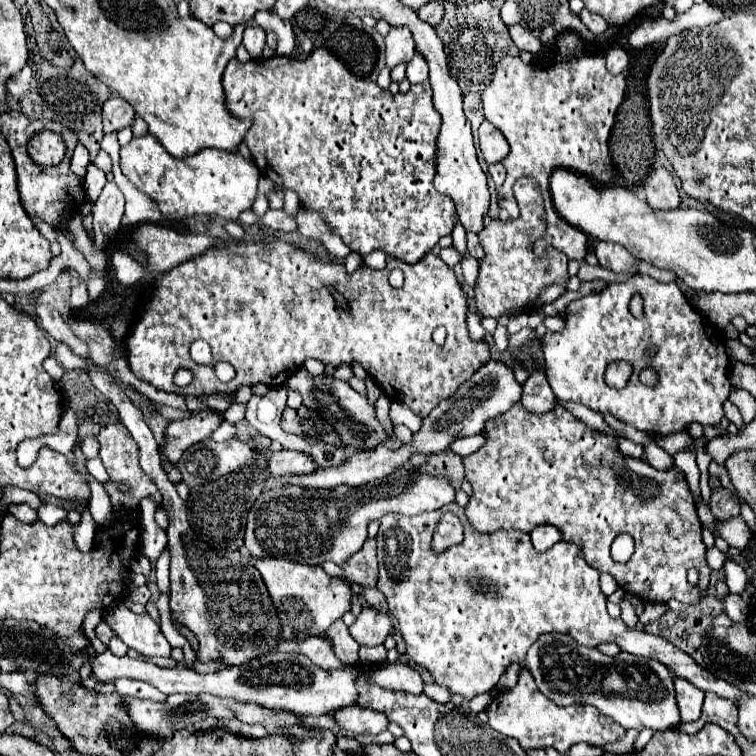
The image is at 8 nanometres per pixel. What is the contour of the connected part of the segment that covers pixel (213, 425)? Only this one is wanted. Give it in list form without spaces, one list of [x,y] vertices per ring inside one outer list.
[[[202,409],[198,413],[192,413],[184,421],[172,421],[166,429],[166,447],[162,447],[162,453],[166,453],[170,463],[176,465],[180,455],[190,445],[208,439],[222,421],[224,421],[222,413],[212,409]]]

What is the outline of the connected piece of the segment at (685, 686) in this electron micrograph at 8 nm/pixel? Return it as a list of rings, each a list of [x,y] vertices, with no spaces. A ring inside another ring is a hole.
[[[674,679],[674,687],[676,687],[676,701],[678,701],[682,721],[684,723],[698,721],[704,693],[700,689],[696,689],[692,683],[682,681],[682,679]]]

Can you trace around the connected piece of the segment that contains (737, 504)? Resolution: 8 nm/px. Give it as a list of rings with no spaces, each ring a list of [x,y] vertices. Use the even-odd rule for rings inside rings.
[[[726,487],[714,489],[710,501],[712,501],[712,503],[710,503],[710,509],[712,509],[712,513],[714,513],[718,519],[730,519],[730,517],[740,515],[742,501],[740,501],[730,489],[726,489]]]

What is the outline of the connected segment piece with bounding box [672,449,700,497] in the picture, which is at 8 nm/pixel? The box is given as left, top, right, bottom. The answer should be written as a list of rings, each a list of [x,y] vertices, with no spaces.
[[[678,451],[672,455],[674,457],[674,465],[678,465],[684,475],[686,475],[686,481],[688,481],[688,487],[692,491],[692,495],[696,497],[700,493],[698,489],[698,479],[700,479],[700,471],[698,471],[698,465],[696,465],[696,455],[692,451]]]

